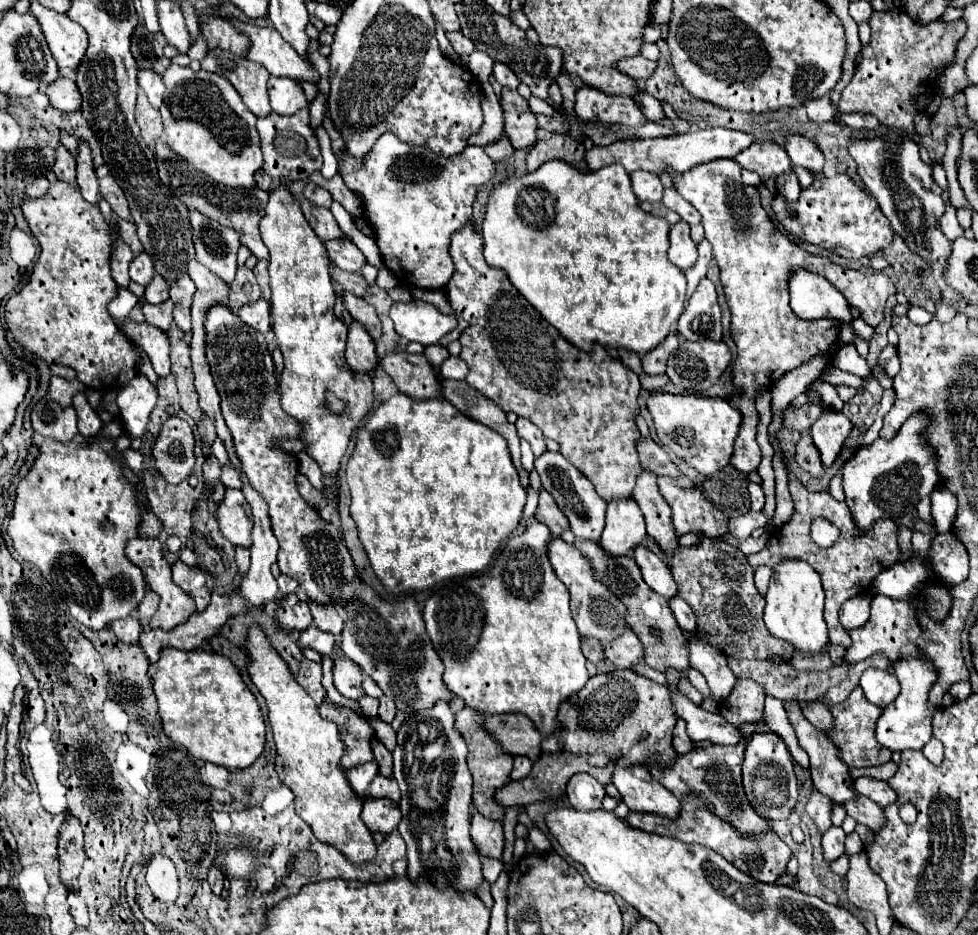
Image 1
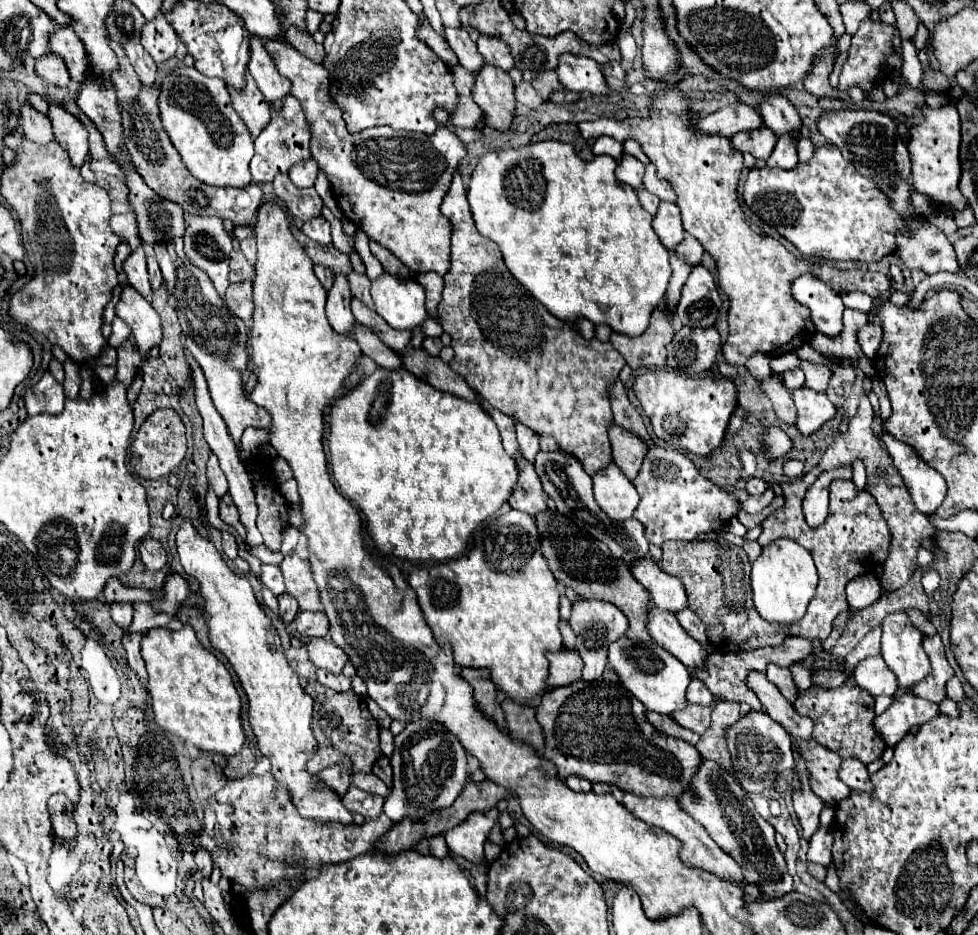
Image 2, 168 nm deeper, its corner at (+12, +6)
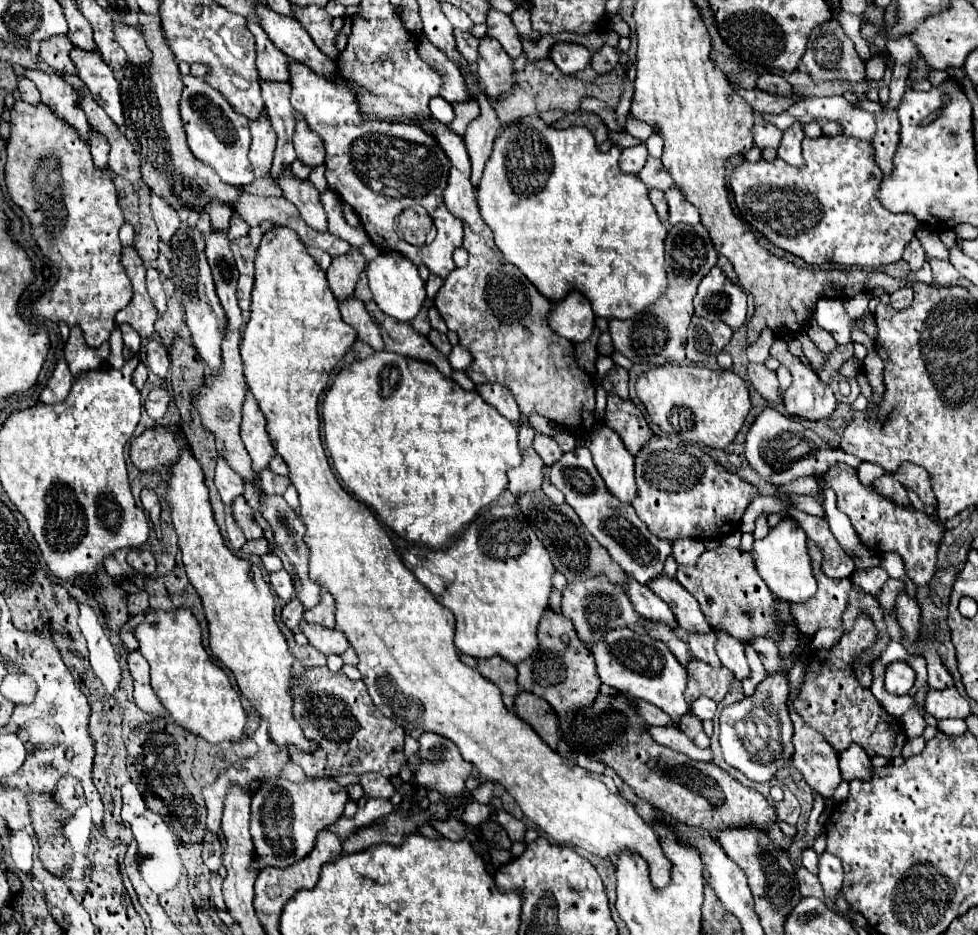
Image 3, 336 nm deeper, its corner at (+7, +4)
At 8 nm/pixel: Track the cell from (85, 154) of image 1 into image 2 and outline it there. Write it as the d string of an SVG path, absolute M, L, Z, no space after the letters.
M49 106L49 120L53 124L55 140L65 148L73 166L81 168L87 160L87 130L61 106Z

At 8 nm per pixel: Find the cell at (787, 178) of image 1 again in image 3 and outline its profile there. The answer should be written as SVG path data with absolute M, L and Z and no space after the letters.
M794 124L788 130L784 130L784 138L778 146L778 158L786 160L792 166L802 166L802 148L800 148L802 138L804 138L802 124Z

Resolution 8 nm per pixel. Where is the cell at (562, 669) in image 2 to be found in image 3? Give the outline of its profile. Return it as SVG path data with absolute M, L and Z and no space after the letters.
M552 608L546 610L546 616L542 616L538 626L538 654L530 656L530 660L524 660L518 664L518 686L522 690L532 692L534 696L544 698L550 702L550 706L556 710L560 724L570 724L566 716L574 712L574 708L590 706L598 692L600 692L600 678L596 672L594 656L588 652L588 648L578 640L578 634L574 632L574 624L566 620L560 612L554 612Z

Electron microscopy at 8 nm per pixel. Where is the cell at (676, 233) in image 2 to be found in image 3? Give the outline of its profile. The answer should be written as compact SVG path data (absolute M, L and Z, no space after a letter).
M678 186L670 188L670 192L666 192L666 200L668 200L668 206L670 206L670 218L668 218L670 226L674 226L678 222L686 222L686 224L698 224L700 222L698 208L694 208L682 196L682 190Z

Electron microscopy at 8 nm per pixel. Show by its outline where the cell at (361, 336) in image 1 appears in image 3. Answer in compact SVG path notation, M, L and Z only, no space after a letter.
M352 248L348 254L336 256L328 268L328 284L338 300L352 296L356 280L366 266L366 258L358 248Z

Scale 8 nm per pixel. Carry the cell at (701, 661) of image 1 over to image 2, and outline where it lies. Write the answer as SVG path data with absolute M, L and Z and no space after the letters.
M653 606L653 610L649 610L647 624L651 638L661 648L669 650L669 654L677 656L677 660L681 660L689 670L705 668L705 658L709 652L705 652L705 648L695 638L685 634L673 612L665 612Z

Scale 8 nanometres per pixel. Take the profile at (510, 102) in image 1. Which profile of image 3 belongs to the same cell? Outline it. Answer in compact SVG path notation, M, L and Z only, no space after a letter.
M488 36L480 38L480 46L478 46L478 76L480 76L480 84L484 86L486 94L496 100L498 96L502 96L504 92L508 92L512 88L512 74L514 74L514 66L510 56L506 56L506 50Z

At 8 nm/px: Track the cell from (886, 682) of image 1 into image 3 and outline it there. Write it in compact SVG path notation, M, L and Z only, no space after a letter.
M896 660L886 666L884 684L890 694L898 694L898 696L908 694L914 682L916 682L916 672L904 660Z

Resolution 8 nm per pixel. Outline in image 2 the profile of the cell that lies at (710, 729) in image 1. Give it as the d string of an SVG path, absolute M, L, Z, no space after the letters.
M627 636L609 644L609 666L621 676L625 688L635 694L647 710L659 714L673 714L675 710L687 708L685 690L691 682L689 670L669 652L665 652L657 642L635 642Z

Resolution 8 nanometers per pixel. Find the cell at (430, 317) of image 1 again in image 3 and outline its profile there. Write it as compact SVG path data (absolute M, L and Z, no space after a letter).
M380 254L366 266L370 290L374 302L382 308L384 314L400 320L400 322L410 322L422 308L422 302L426 300L426 290L424 282L418 276L418 268L406 260L406 258L394 258L390 254Z

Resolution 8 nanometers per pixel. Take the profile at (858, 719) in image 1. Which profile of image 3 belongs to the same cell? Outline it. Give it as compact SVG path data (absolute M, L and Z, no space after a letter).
M862 612L858 614L854 628L846 632L834 648L810 652L808 666L806 666L806 682L802 682L802 688L798 688L798 694L792 706L810 728L820 732L824 740L832 744L836 752L846 750L852 742L860 742L864 750L868 750L868 756L896 758L902 752L898 750L898 746L890 746L890 744L886 746L886 740L884 740L884 734L896 740L896 734L898 734L896 720L894 718L890 720L890 716L884 712L884 708L878 704L872 692L862 688L854 674L856 656L860 656L862 650L870 648L874 642L876 642L876 626L872 618L866 612Z

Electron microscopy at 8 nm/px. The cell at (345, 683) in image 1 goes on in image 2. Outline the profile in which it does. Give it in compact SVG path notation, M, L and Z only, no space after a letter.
M311 638L307 644L309 658L317 668L323 668L331 674L339 674L347 662L347 654L335 646L329 638Z

